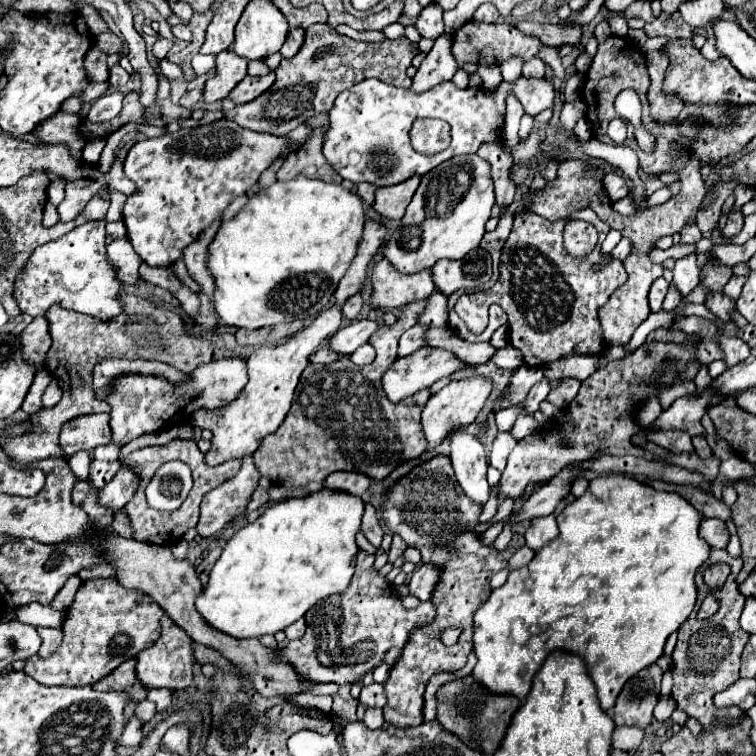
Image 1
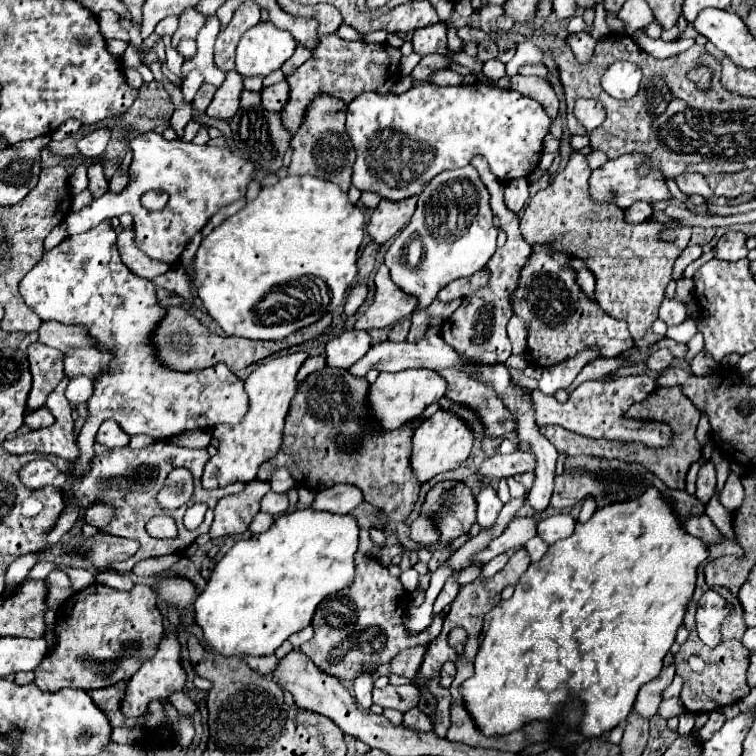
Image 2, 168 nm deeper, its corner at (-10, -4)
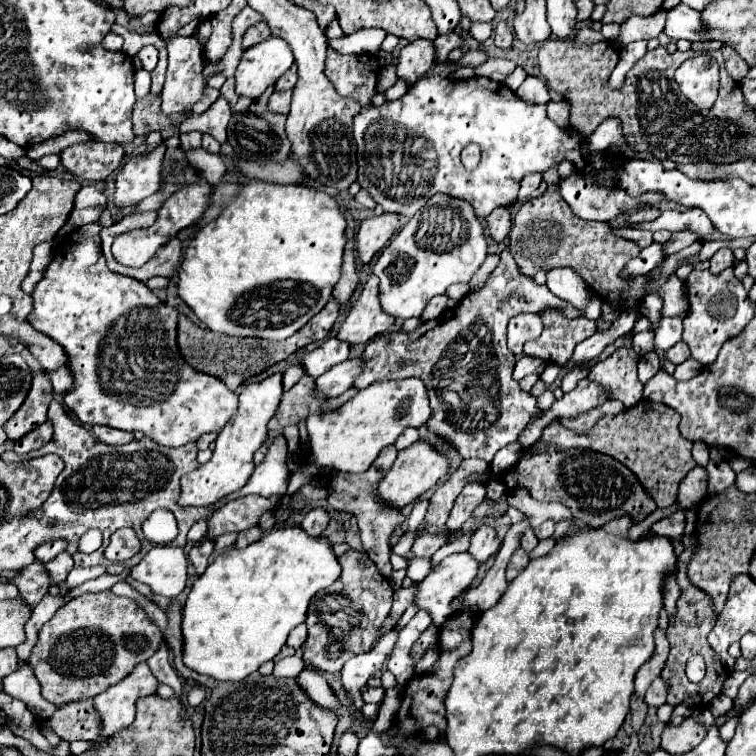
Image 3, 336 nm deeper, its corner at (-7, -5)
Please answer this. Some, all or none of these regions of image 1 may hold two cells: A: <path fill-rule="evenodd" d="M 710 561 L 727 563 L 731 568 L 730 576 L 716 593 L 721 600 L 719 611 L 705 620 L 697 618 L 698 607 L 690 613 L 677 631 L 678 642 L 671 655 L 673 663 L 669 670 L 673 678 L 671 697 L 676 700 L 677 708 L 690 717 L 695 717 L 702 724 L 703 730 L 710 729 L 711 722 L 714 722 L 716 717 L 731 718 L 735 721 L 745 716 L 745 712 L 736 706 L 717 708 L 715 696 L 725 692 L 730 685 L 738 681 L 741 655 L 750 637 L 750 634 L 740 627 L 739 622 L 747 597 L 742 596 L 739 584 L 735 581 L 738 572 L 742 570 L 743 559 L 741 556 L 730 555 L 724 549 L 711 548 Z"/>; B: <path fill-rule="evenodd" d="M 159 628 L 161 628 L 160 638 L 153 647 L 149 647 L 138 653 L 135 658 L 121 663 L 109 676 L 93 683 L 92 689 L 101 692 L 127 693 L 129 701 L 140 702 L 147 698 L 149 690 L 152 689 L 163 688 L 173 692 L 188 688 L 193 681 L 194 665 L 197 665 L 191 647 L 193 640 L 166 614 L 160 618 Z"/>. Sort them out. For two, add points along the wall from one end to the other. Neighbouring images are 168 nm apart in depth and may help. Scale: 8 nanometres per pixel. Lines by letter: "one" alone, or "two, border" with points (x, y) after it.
A: one
B: two, border (135, 658), (134, 676), (148, 690)

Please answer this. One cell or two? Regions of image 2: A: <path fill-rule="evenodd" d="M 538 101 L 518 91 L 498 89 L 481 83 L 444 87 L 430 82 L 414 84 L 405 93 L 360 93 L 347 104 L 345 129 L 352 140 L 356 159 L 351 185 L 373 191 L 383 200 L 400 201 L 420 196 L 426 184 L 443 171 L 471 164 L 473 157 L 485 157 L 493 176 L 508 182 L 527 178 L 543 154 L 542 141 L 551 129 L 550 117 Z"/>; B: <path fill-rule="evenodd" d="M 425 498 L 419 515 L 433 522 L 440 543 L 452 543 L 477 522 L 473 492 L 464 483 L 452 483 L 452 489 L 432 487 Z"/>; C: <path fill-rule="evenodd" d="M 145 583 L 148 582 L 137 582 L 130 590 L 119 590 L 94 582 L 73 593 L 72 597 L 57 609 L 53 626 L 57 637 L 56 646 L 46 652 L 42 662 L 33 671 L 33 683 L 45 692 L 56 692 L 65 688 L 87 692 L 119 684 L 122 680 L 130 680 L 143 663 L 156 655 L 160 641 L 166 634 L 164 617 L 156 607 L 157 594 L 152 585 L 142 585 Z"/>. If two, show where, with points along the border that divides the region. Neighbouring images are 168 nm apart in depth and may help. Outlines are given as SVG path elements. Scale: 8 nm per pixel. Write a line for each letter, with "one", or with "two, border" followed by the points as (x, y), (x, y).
A: one
B: one
C: one

